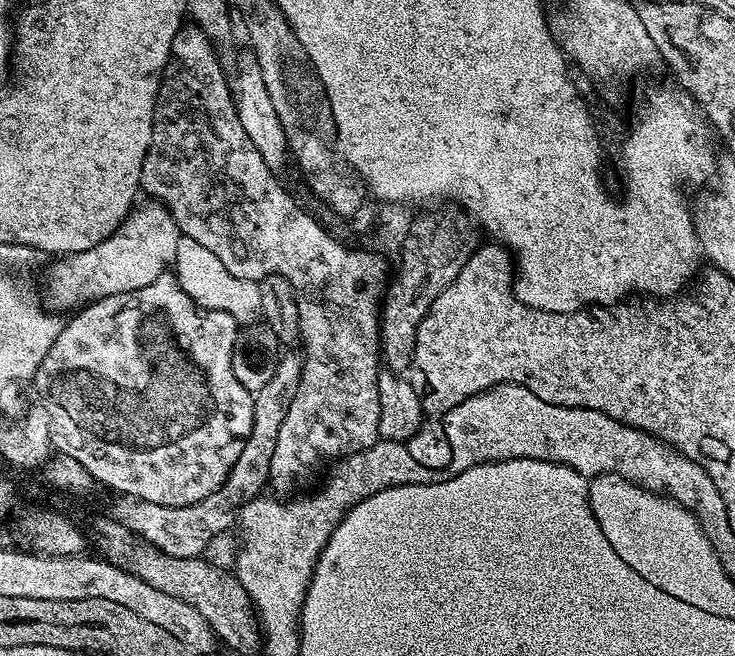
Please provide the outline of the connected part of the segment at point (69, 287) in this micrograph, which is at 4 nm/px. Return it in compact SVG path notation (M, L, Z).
M137 203L118 230L114 230L110 238L98 242L98 246L53 259L56 261L49 266L48 277L44 280L48 287L46 304L49 309L75 309L114 294L142 290L142 286L150 286L154 278L165 275L166 270L175 265L182 235L180 227L163 204L147 203Z

